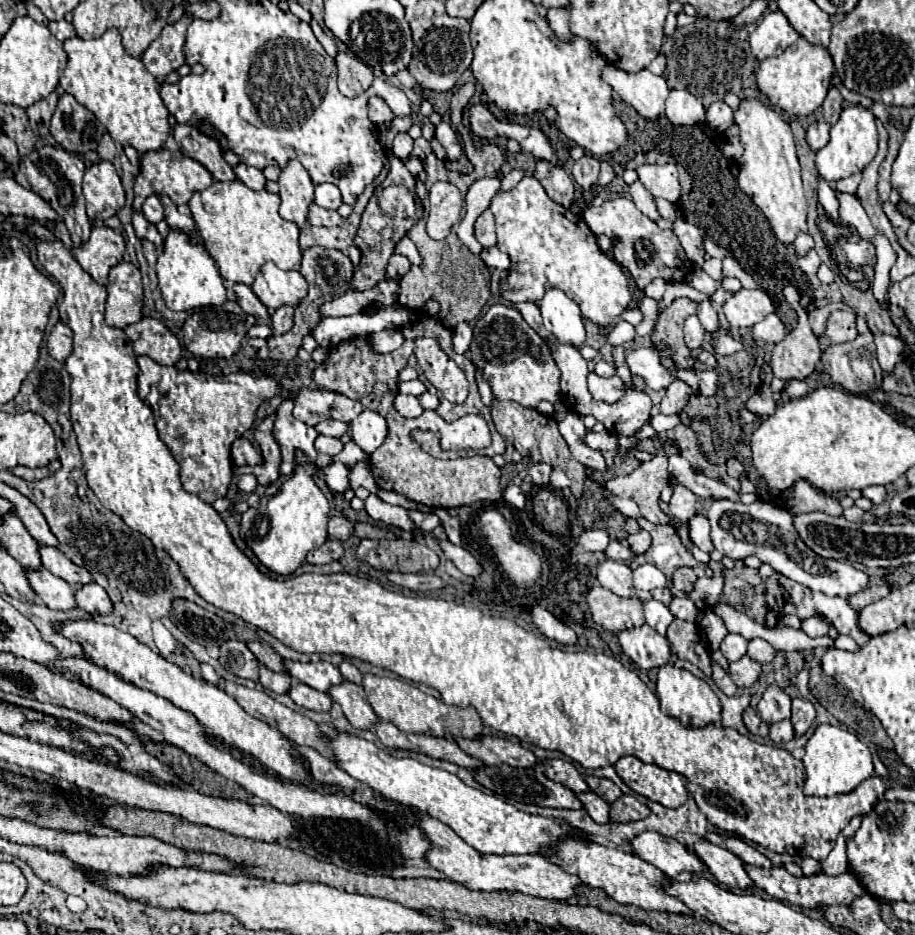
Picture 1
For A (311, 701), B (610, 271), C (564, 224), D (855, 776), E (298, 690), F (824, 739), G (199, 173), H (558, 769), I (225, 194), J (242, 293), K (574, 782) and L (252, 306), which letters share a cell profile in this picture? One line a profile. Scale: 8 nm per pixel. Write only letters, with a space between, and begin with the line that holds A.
A E
B C
D F
G
H K
I
J L

